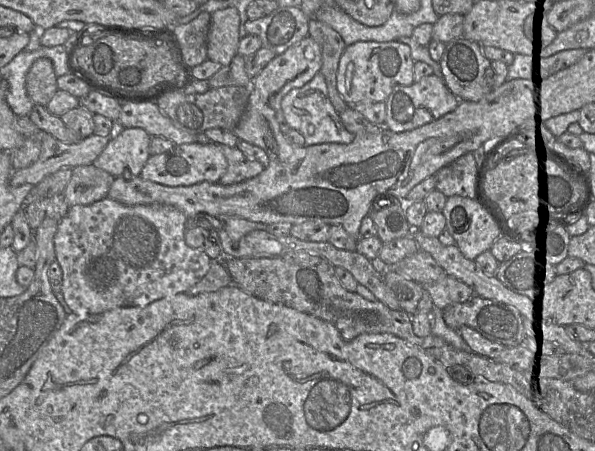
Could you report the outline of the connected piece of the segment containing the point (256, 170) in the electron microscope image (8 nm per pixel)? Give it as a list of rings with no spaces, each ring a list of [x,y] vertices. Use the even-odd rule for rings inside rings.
[[[216,144],[224,153],[228,168],[218,183],[222,185],[237,184],[254,178],[265,170],[265,166],[256,159],[250,158],[237,147]]]

